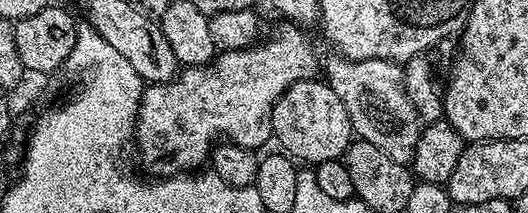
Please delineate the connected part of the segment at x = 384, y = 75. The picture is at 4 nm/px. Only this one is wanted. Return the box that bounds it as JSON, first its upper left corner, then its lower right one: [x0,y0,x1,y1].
[326,59,422,165]

